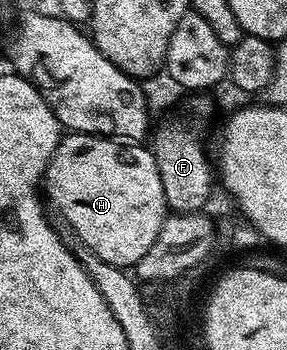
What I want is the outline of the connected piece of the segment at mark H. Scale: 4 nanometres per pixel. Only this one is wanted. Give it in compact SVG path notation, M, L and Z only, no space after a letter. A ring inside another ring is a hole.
M70 132L63 135L55 144L54 153L50 159L50 165L46 167L44 177L44 185L46 184L46 192L50 195L51 202L58 207L59 214L70 223L71 230L78 235L77 239L81 243L87 244L97 256L104 258L104 262L127 270L133 269L140 262L140 258L144 258L144 254L148 254L148 246L152 246L152 242L156 242L156 234L160 234L160 226L168 215L166 199L164 198L164 186L160 186L160 170L156 170L156 158L149 147L142 147L146 146L138 142L119 142L109 136L96 136L92 132Z

